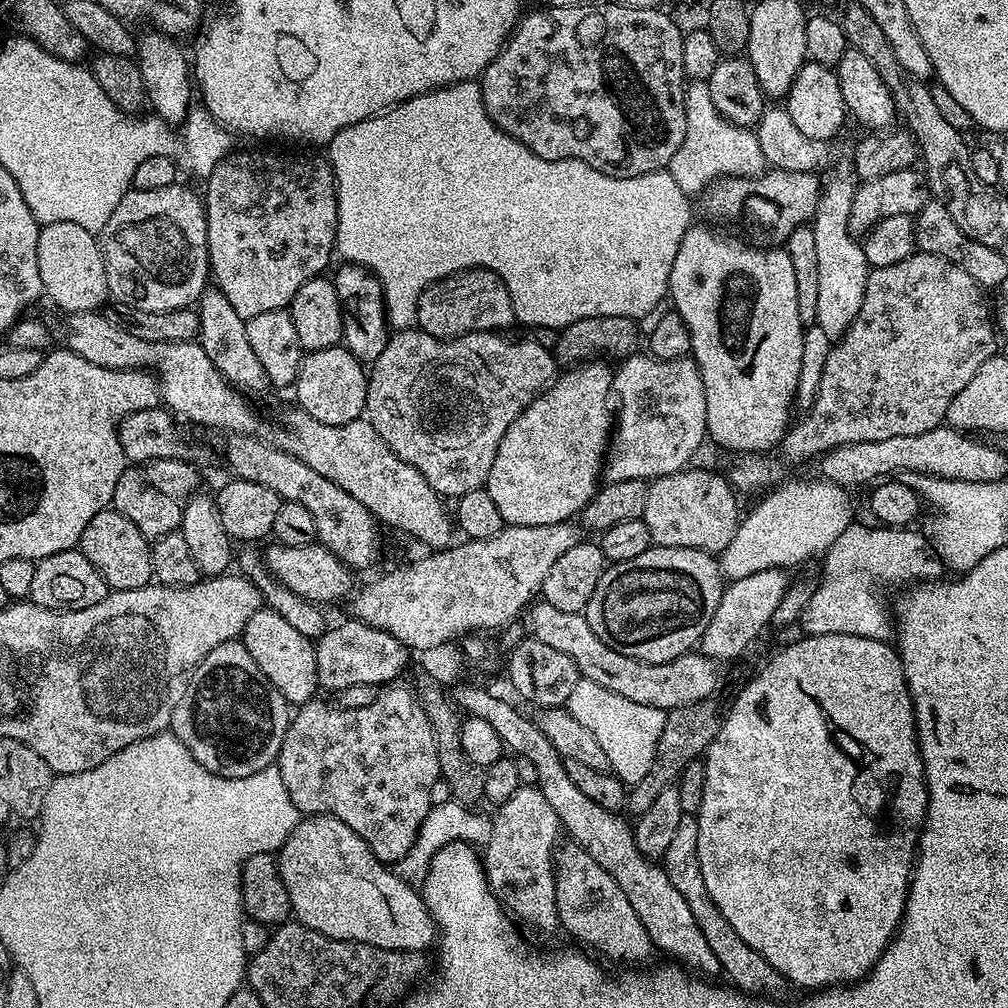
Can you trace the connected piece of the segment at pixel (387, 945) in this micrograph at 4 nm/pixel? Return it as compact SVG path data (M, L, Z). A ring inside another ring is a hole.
M305 815L290 834L290 838L286 838L286 842L280 847L278 859L282 882L286 886L286 894L290 894L292 916L299 923L305 924L310 930L318 930L318 934L329 936L335 940L353 940L354 942L362 942L366 946L378 946L382 950L398 950L399 952L414 952L417 954L427 953L427 948L431 944L433 947L437 943L438 929L432 920L431 914L428 913L428 907L424 904L423 895L417 889L415 892L411 888L413 885L407 879L404 879L403 876L393 871L389 865L383 864L372 853L370 846L366 846L366 842L362 842L362 838L358 838L358 834L354 834L354 830L350 830L350 826L346 826L346 822L338 822L338 818L334 818L333 816Z

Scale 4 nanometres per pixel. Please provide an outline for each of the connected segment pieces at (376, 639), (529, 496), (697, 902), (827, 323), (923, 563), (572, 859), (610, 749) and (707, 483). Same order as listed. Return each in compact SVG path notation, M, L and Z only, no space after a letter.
M348 618L345 624L329 627L320 639L315 641L316 669L318 685L331 694L340 693L347 687L363 683L375 684L392 682L396 675L408 664L409 649L404 647L394 634L386 634L386 630L378 630L374 626L364 624L361 620Z
M592 358L561 371L539 396L528 403L526 410L514 418L502 442L498 442L498 454L494 454L494 466L490 466L486 487L505 525L563 524L580 513L596 492L614 432L614 412L611 407L608 409L608 396L610 400L613 395L614 368L602 361Z
M686 814L682 822L678 822L678 830L674 833L674 839L670 841L670 847L666 849L666 854L662 858L662 867L666 878L678 889L678 894L686 898L686 906L694 914L694 922L698 922L698 930L702 930L706 937L706 943L710 945L710 950L714 950L714 958L718 958L721 973L729 976L731 983L739 991L757 998L776 998L779 992L786 988L786 981L783 976L778 974L758 954L758 950L750 950L742 938L738 938L734 926L722 918L722 910L714 906L710 898L710 890L706 890L706 881L702 878L702 866L698 866L698 822L695 815Z
M840 160L822 176L822 191L816 215L810 227L814 230L818 257L818 310L816 323L830 337L839 338L848 331L862 306L870 265L863 243L848 231L850 206L858 187L858 177L853 165Z
M859 520L848 524L846 530L838 534L838 538L829 546L822 560L822 574L815 583L808 604L801 612L798 626L807 636L822 634L854 634L855 637L870 637L875 640L889 641L894 634L892 610L888 608L885 598L878 594L876 586L882 584L906 584L908 582L932 582L945 573L944 564L938 558L937 551L931 546L923 531L914 530L912 526L883 526L877 524L868 527Z
M571 842L565 843L565 845L565 848L563 845L554 857L556 911L562 928L564 924L565 930L570 935L585 944L581 944L585 949L591 950L593 953L601 952L606 959L617 960L618 963L624 964L620 966L643 965L640 963L650 959L654 955L654 949L650 934L646 934L646 926L642 926L638 914L634 914L634 906L630 906L626 894L622 894L618 882L614 882L614 878L610 878L610 874L606 874L606 870L602 870L602 866L598 866L598 862L594 862L594 858L590 858L590 854L586 854L586 850L582 850Z
M583 678L570 693L566 709L594 734L606 752L611 771L619 776L625 785L636 784L647 774L656 757L658 738L662 738L665 709L630 702L630 698L622 698L622 694L614 694L598 686L598 682Z
M689 466L683 472L666 474L648 486L646 510L642 519L650 530L653 545L661 548L697 548L719 554L730 546L736 527L742 519L742 508L736 505L737 493L723 475Z

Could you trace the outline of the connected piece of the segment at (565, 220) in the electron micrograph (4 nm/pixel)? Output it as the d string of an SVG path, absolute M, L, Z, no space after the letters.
M476 80L447 84L444 88L424 92L421 96L412 96L400 104L385 108L376 116L366 118L362 122L354 122L354 126L346 126L338 134L334 134L334 138L326 146L326 159L332 165L336 179L336 252L341 261L368 268L380 279L380 284L384 287L384 305L388 307L388 322L396 330L415 325L416 307L422 290L426 290L434 282L453 276L456 272L465 272L468 268L488 268L494 274L498 274L510 294L516 320L529 324L529 329L532 330L559 330L582 318L595 316L651 317L663 300L665 303L670 282L670 266L674 266L674 254L678 254L678 246L693 223L692 208L688 205L691 204L690 198L680 189L678 182L674 182L674 178L667 170L634 178L614 178L594 170L581 160L538 158L538 154L529 152L526 146L515 143L510 134L503 132L488 117Z

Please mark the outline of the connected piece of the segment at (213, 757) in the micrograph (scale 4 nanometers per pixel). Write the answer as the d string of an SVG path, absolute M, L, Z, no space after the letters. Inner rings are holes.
M239 639L222 642L202 658L200 665L192 673L188 681L186 694L178 702L172 715L170 731L194 754L194 758L206 770L218 774L222 778L246 778L250 774L258 774L258 770L266 770L276 762L280 754L282 738L288 729L290 719L290 705L278 690L258 670L258 662L250 658L246 646Z

